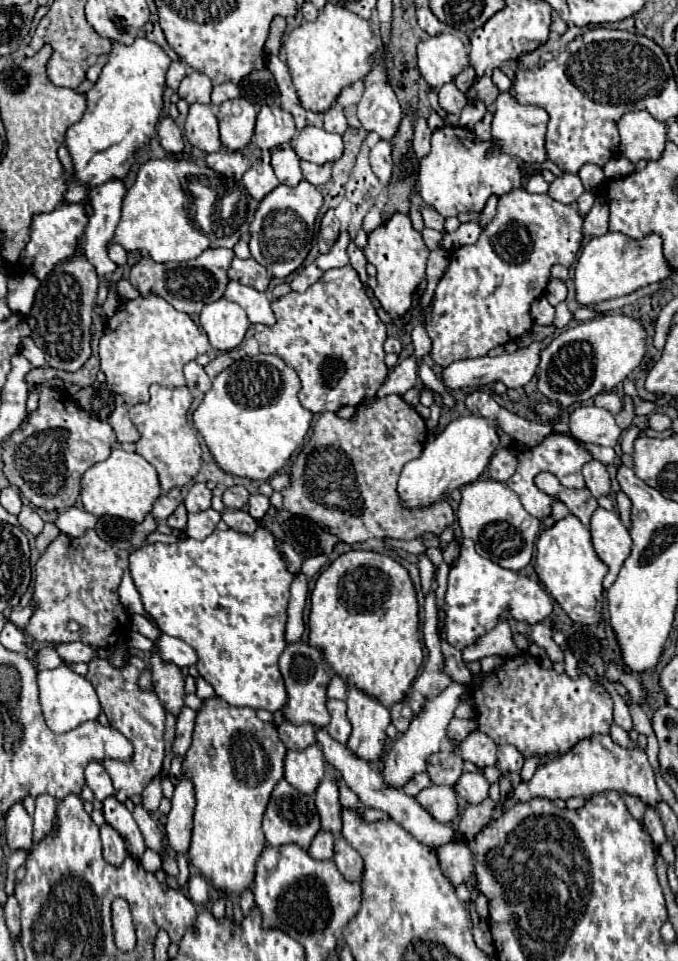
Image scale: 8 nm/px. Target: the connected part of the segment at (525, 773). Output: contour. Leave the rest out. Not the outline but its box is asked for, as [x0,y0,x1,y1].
[520,755,540,779]

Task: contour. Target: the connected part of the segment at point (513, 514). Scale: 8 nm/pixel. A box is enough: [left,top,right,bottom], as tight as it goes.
[456,479,540,571]

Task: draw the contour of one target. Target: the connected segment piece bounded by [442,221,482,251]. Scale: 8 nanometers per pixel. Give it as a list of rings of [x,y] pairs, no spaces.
[[[476,221],[462,223],[454,233],[446,233],[446,235],[444,235],[442,247],[444,247],[446,251],[450,251],[450,249],[454,249],[454,247],[462,247],[462,245],[476,243],[480,233],[482,233],[482,227],[480,227]]]

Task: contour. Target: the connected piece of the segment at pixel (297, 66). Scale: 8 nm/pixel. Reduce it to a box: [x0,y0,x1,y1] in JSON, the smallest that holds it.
[282,3,380,113]

